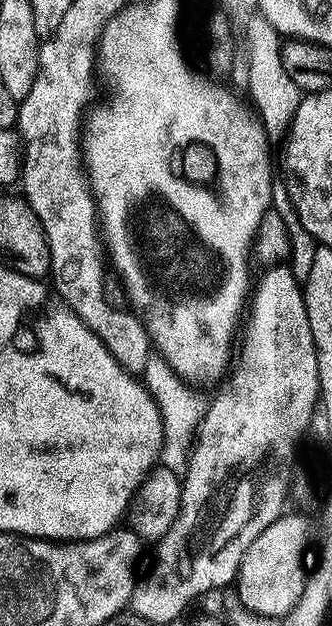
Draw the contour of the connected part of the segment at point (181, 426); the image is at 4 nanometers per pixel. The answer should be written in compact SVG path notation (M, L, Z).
M159 355L149 356L142 372L142 381L152 399L159 405L160 416L163 419L164 443L161 464L176 474L183 474L188 468L188 459L207 407L206 397L190 387L192 385Z

